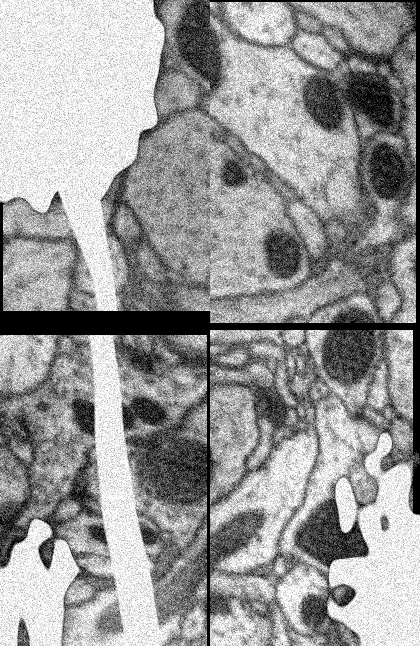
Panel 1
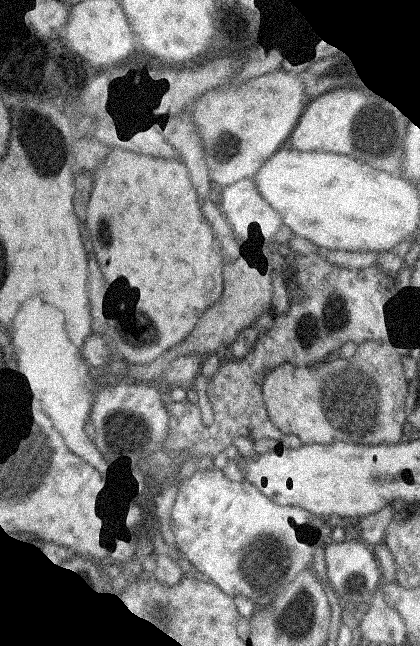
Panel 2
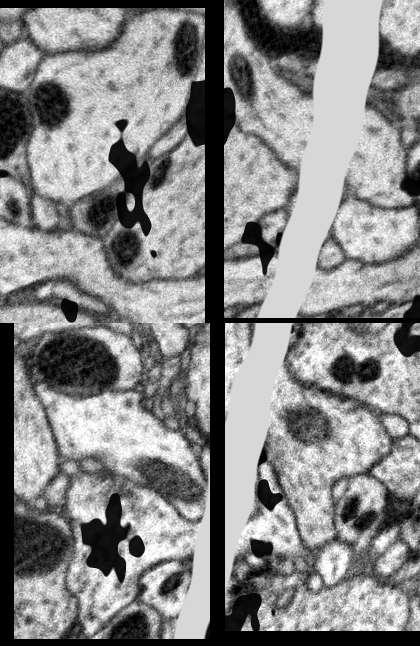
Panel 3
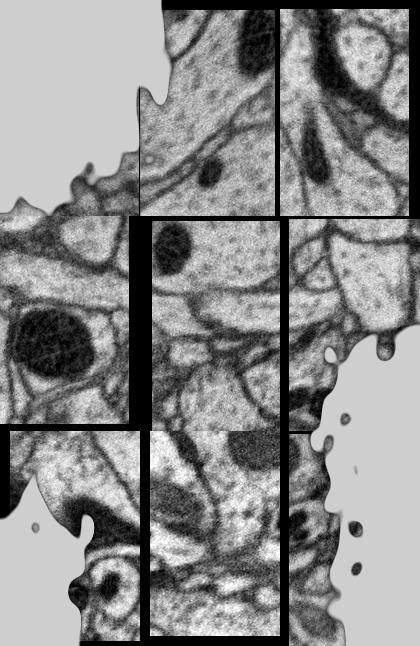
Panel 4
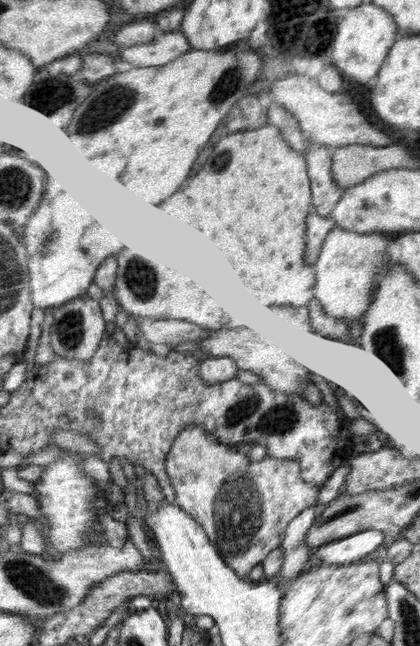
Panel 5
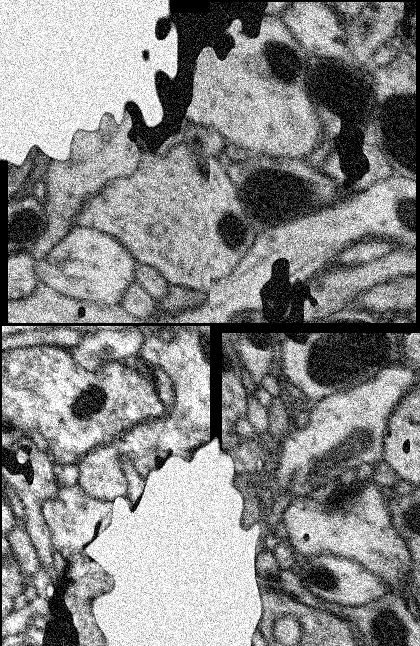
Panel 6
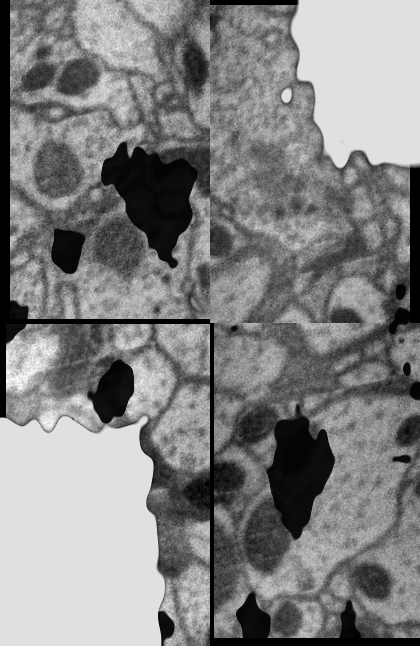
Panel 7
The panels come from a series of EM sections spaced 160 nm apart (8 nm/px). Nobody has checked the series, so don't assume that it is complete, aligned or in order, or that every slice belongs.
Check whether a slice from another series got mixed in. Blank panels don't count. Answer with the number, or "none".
none

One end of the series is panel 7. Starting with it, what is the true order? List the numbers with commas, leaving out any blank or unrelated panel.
7, 5, 2, 1, 4, 3, 6

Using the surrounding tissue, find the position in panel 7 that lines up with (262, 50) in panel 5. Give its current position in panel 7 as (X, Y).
(49, 388)

